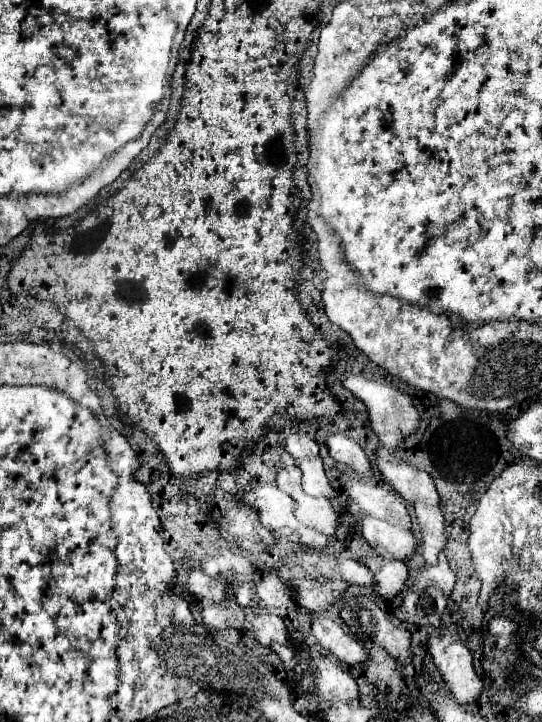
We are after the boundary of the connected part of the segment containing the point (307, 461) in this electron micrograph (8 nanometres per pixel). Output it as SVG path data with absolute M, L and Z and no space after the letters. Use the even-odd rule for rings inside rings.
M290 434L286 440L286 450L298 460L298 468L304 474L304 490L314 496L324 496L324 480L326 472L320 458L320 446L316 440L308 438L306 434Z

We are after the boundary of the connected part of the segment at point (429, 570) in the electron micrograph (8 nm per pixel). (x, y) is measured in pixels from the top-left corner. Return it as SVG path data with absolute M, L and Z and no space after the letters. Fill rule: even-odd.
M440 554L436 566L422 566L420 568L416 586L420 586L420 588L436 586L436 588L440 588L450 598L450 592L454 588L454 582L456 582L456 576L454 576L454 572L452 572L446 556Z

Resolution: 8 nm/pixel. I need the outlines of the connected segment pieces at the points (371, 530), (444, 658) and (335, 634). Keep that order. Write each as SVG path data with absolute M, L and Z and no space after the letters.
M366 516L362 520L362 534L366 542L386 560L408 560L416 552L416 538L384 520Z
M434 632L428 640L436 668L460 704L474 704L482 694L482 678L476 674L466 644L446 632Z
M318 612L312 618L314 618L314 622L312 622L314 638L336 660L340 660L340 662L344 662L348 666L364 664L368 660L368 650L362 644L358 644L348 632L344 632L342 626L338 622L334 622L330 616Z

